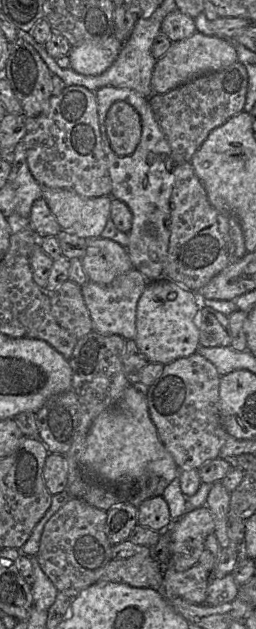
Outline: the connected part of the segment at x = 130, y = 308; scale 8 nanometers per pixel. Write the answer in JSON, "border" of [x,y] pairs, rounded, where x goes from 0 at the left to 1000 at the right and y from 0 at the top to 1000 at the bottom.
{"border":[[[527,426],[453,440],[422,455],[340,447],[316,459],[363,512],[363,525],[402,533],[465,533],[492,542],[523,541],[535,531],[535,485],[578,450],[563,437]]]}

